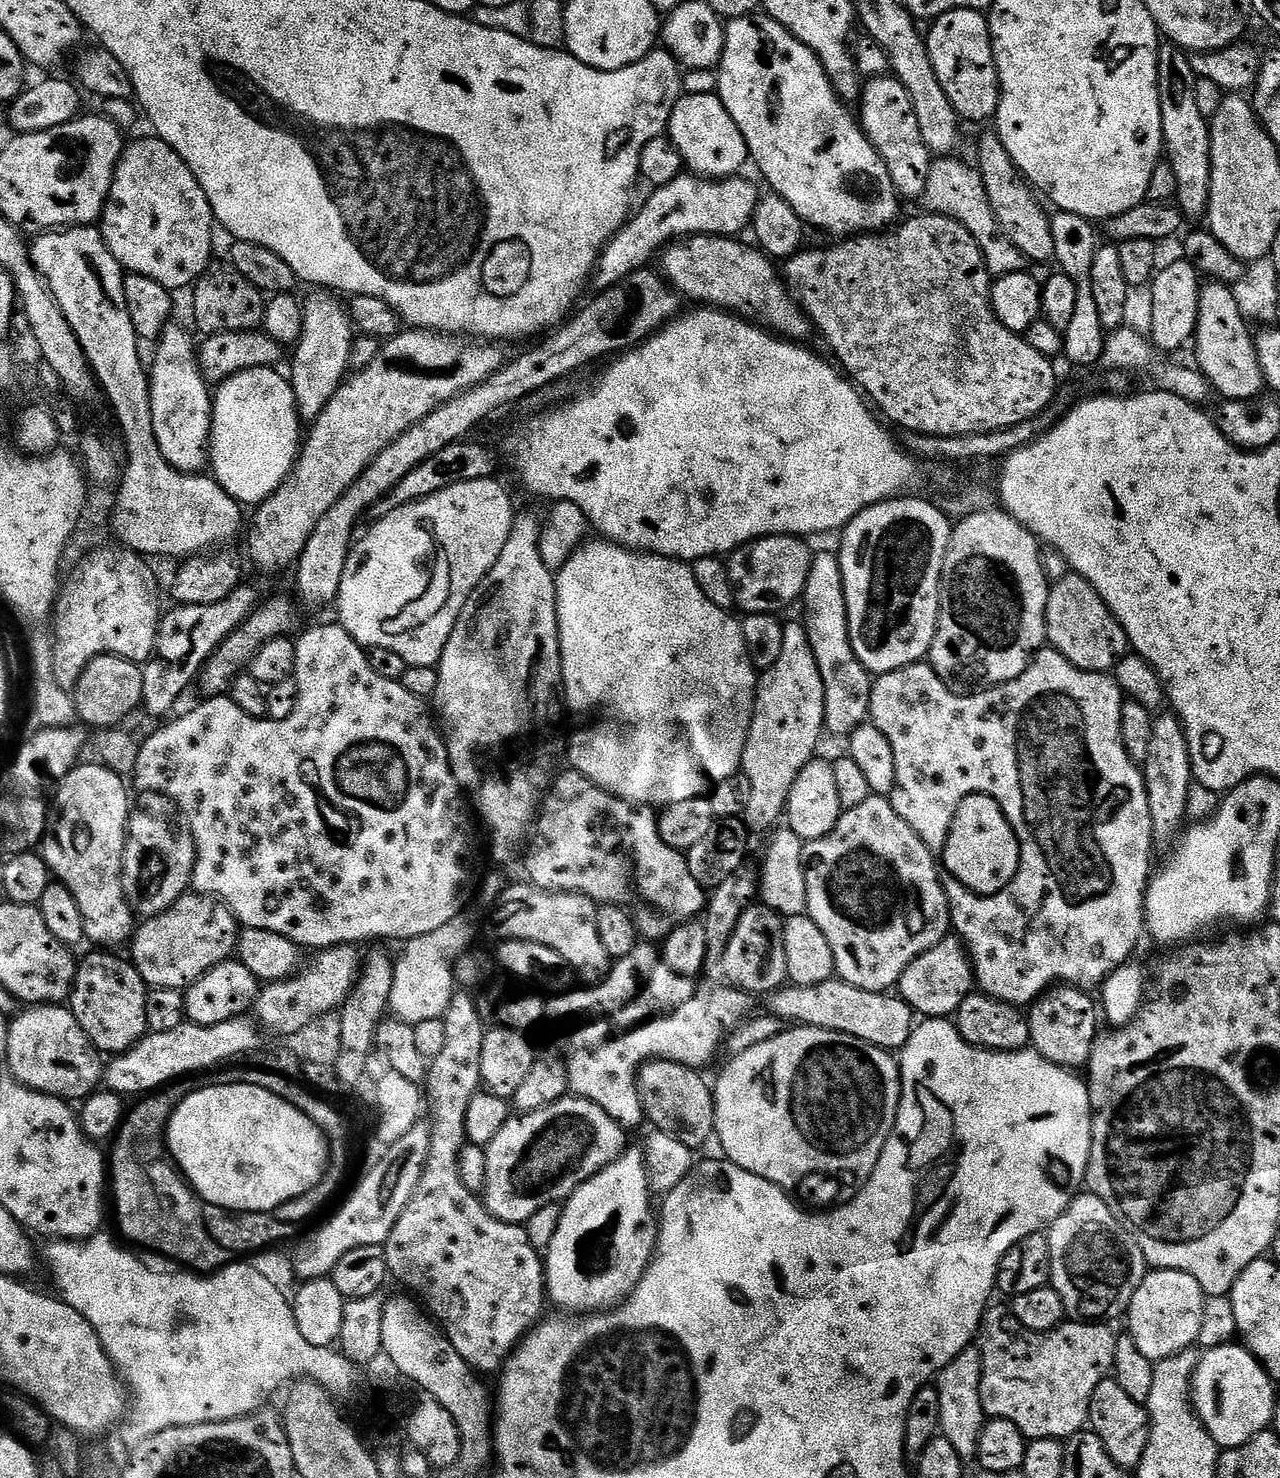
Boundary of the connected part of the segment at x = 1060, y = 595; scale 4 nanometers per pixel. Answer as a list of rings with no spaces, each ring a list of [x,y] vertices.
[[[1067,574],[1053,583],[1048,590],[1046,602],[1047,643],[1056,649],[1062,658],[1087,672],[1111,673],[1120,657],[1129,651],[1128,635],[1112,616],[1104,599],[1090,586],[1086,578]]]

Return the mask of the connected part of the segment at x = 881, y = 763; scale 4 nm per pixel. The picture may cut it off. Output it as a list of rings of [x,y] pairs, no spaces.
[[[810,575],[806,579],[802,597],[803,604],[802,623],[810,638],[810,646],[818,658],[818,670],[822,674],[824,683],[824,723],[827,731],[833,732],[836,736],[848,736],[853,731],[852,741],[849,742],[848,748],[852,751],[853,762],[856,763],[865,782],[868,783],[867,791],[887,797],[891,793],[896,777],[894,746],[890,746],[890,738],[886,738],[886,734],[877,724],[871,722],[860,724],[863,720],[869,719],[868,707],[874,676],[866,666],[862,666],[862,662],[852,649],[844,583],[840,575]]]

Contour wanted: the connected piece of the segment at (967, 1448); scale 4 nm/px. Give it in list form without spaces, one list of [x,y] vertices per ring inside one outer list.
[[[969,1346],[958,1354],[934,1381],[938,1390],[938,1406],[940,1407],[940,1432],[954,1445],[954,1450],[965,1458],[975,1457],[978,1438],[982,1434],[986,1417],[982,1406],[982,1358],[979,1347]]]

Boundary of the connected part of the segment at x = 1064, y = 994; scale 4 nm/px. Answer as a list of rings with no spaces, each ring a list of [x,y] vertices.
[[[1068,982],[1057,983],[1041,992],[1026,1012],[1031,1047],[1055,1064],[1071,1068],[1087,1065],[1098,1035],[1098,1004],[1088,996],[1091,995],[1085,989]]]

